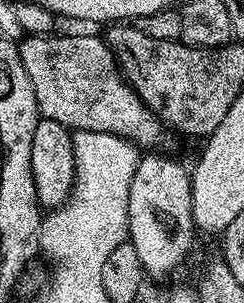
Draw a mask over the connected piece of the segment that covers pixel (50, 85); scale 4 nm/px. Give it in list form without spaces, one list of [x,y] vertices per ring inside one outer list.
[[[27,36],[18,41],[21,62],[25,66],[25,74],[29,74],[29,82],[33,82],[33,94],[37,98],[40,117],[44,120],[61,122],[61,126],[80,132],[111,132],[122,140],[129,140],[143,150],[151,150],[165,133],[165,125],[127,83],[111,47],[106,39],[99,36]]]

